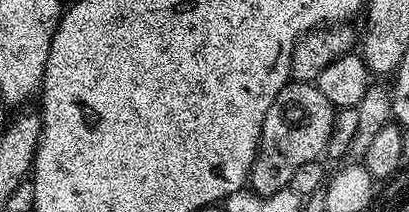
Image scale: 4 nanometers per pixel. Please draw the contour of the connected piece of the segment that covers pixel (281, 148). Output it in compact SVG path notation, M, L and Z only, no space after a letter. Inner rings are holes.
M290 80L274 96L266 120L262 120L260 143L256 149L256 159L252 171L248 173L248 182L255 194L270 196L274 192L291 187L294 172L302 164L317 161L327 151L332 141L332 129L336 123L337 111L322 96L322 92L311 82Z

